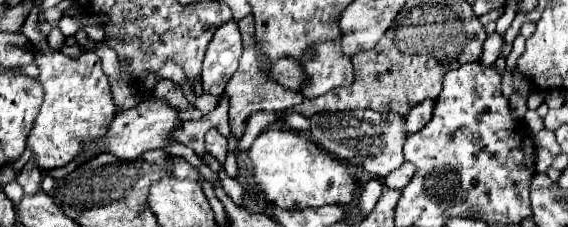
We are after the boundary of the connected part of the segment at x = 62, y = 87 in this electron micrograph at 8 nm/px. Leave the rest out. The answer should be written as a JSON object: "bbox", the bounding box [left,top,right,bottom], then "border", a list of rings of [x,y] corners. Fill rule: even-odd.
{"bbox":[26,50,116,170],"border":[[[58,50],[44,52],[38,70],[38,82],[44,88],[44,102],[26,138],[26,148],[32,150],[36,166],[52,170],[72,162],[82,150],[82,140],[102,136],[114,118],[116,106],[112,102],[110,82],[102,70],[100,58],[90,50],[86,50],[80,58],[68,58]]]}

